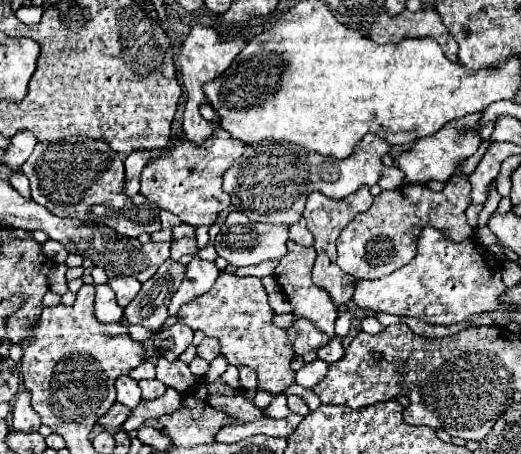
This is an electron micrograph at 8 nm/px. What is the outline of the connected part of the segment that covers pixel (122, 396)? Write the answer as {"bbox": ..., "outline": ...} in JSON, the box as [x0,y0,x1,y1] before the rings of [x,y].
{"bbox":[115,375,141,409],"outline":[[[129,375],[117,377],[115,387],[117,387],[117,401],[119,403],[123,403],[131,409],[135,409],[141,403],[141,389]]]}

